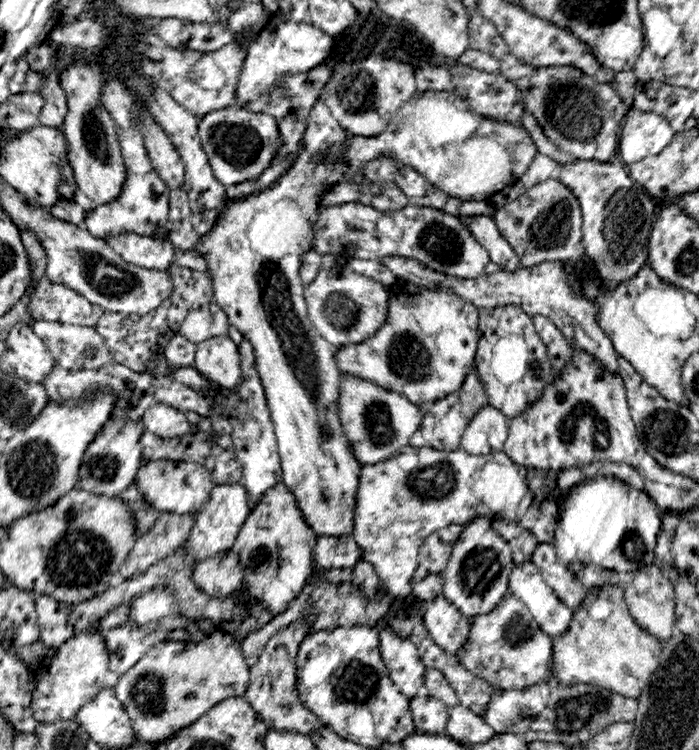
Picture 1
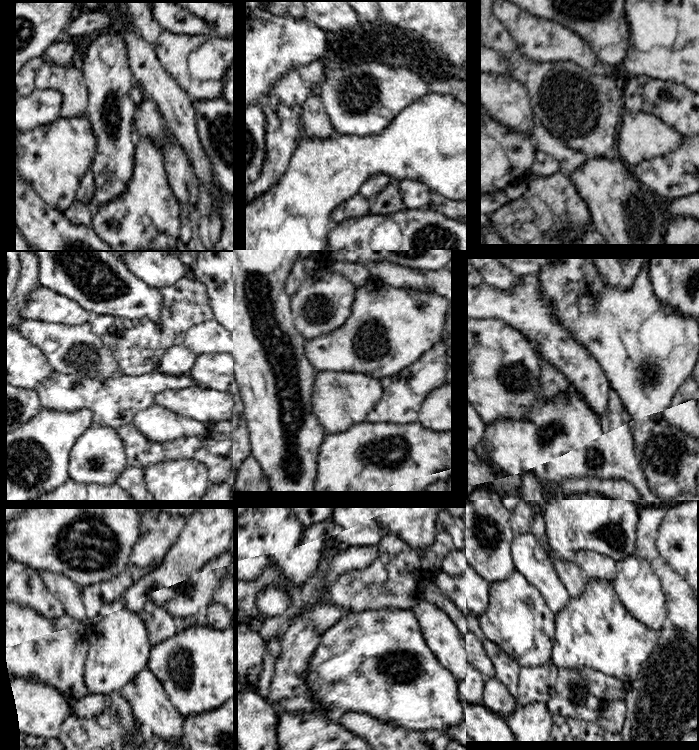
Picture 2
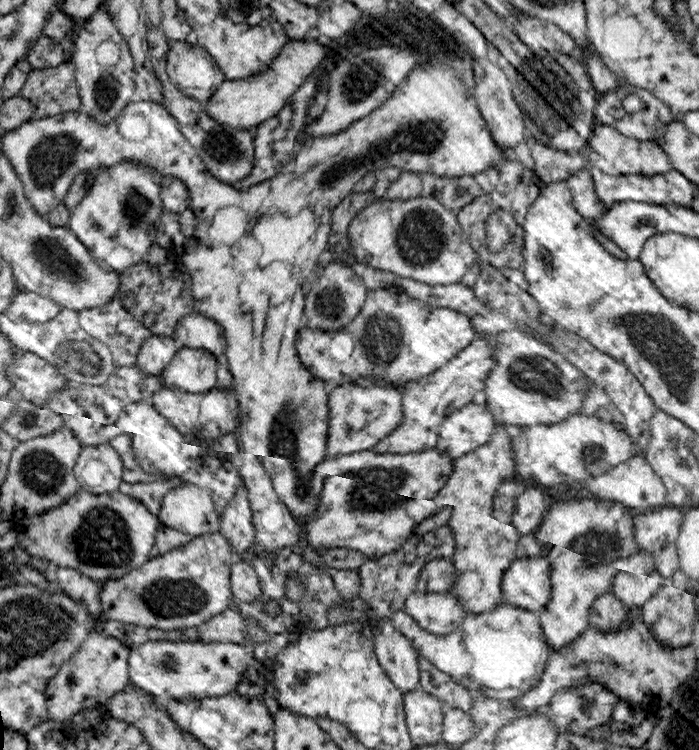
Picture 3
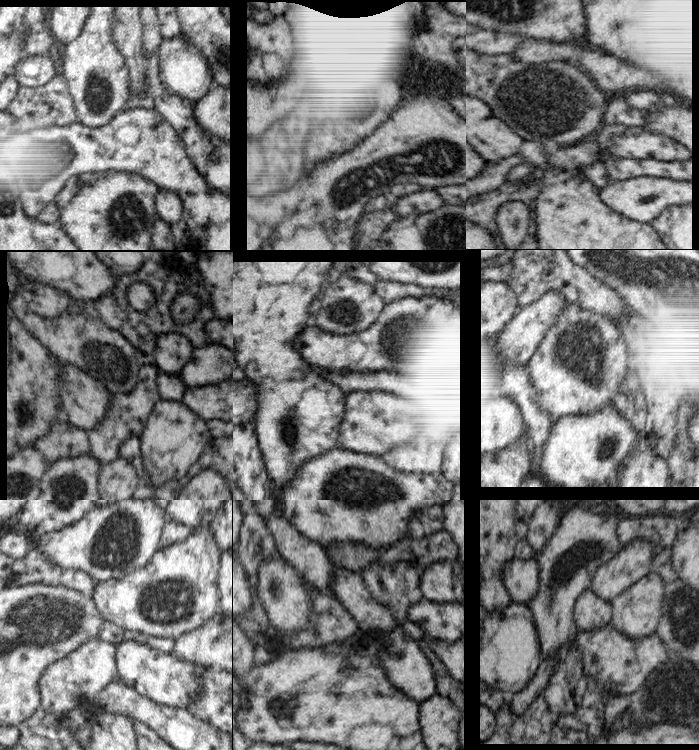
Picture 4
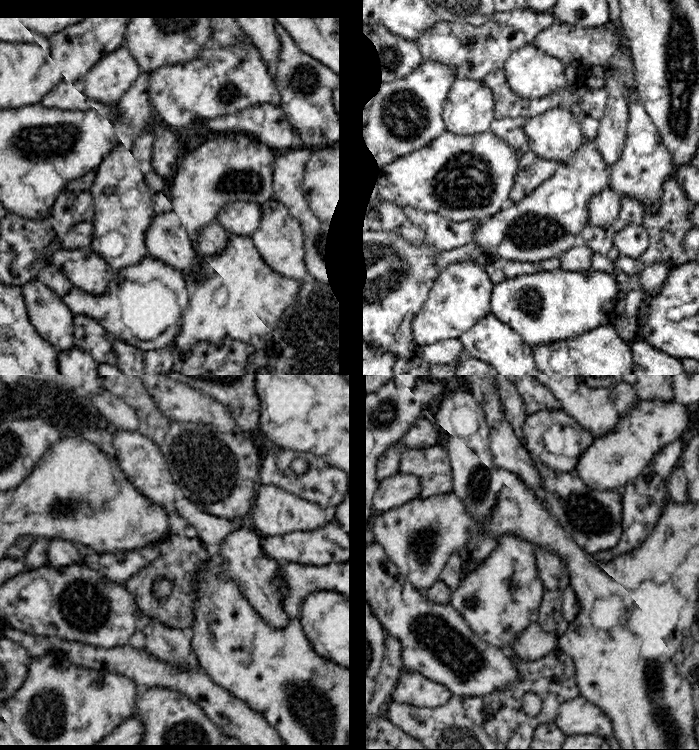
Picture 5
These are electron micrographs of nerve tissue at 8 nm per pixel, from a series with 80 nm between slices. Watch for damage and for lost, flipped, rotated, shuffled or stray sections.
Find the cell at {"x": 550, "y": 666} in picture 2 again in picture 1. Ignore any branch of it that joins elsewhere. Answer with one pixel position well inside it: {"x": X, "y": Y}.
{"x": 511, "y": 713}

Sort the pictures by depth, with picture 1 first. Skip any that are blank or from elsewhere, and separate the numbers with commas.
1, 2, 5, 3, 4

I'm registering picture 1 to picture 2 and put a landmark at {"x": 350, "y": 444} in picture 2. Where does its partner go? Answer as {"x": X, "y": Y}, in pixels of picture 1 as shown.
{"x": 387, "y": 472}

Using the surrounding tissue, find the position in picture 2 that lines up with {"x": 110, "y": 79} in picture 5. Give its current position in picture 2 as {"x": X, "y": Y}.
{"x": 440, "y": 414}

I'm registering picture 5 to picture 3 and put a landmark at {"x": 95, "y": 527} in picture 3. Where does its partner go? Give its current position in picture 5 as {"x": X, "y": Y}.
{"x": 459, "y": 169}

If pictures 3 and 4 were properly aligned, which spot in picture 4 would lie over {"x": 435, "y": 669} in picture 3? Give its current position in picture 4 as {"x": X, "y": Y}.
{"x": 454, "y": 676}

